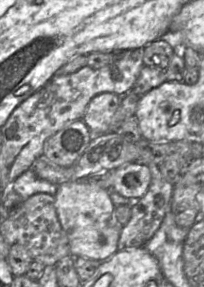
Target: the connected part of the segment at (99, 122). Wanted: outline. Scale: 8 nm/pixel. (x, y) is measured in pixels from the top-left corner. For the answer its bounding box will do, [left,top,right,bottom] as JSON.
[82,92,120,134]

